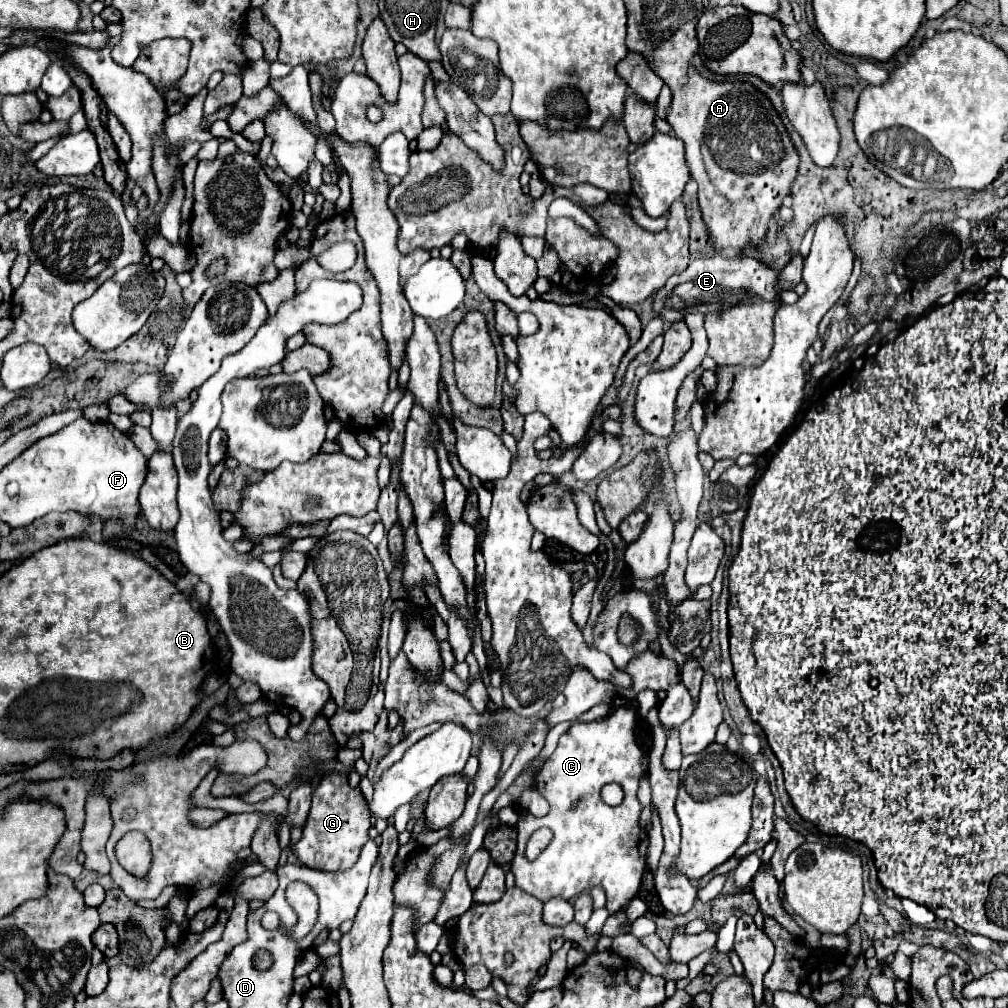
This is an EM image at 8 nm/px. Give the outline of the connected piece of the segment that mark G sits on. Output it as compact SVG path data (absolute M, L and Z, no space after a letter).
M326 774L312 794L312 808L302 830L302 838L294 844L298 860L316 870L338 872L350 870L358 862L358 854L368 840L370 812L360 788L350 788L348 778L340 774Z

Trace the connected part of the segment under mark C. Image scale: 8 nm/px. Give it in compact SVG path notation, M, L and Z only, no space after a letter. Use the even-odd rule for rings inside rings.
M618 708L606 720L594 722L574 722L566 734L560 736L558 748L554 754L544 762L544 766L536 774L536 790L550 802L550 814L544 818L532 816L528 812L520 814L516 830L518 830L518 850L512 860L512 874L516 878L516 886L524 892L536 896L540 902L548 902L550 898L574 898L580 894L590 892L592 888L600 886L606 892L606 910L616 914L622 910L638 892L640 880L644 874L646 864L646 850L648 850L648 836L640 828L640 812L642 804L638 802L638 778L640 778L640 760L642 750L634 742L634 714ZM608 782L616 782L624 790L624 802L618 806L608 806L600 798L600 788ZM538 828L550 828L554 832L552 842L540 852L536 860L528 860L524 850L526 842Z

